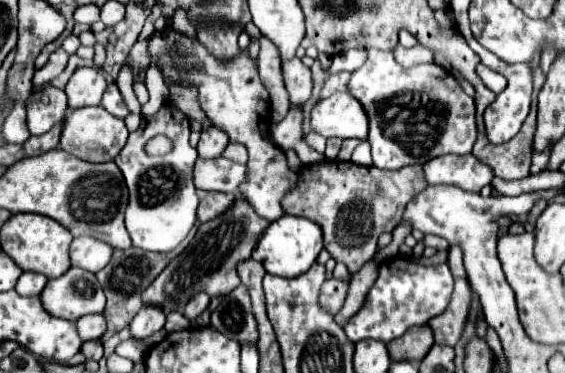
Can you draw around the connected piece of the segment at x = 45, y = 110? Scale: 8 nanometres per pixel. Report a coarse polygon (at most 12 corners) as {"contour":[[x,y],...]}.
{"contour":[[55,85],[25,101],[31,135],[47,133],[65,117],[67,97]]}

